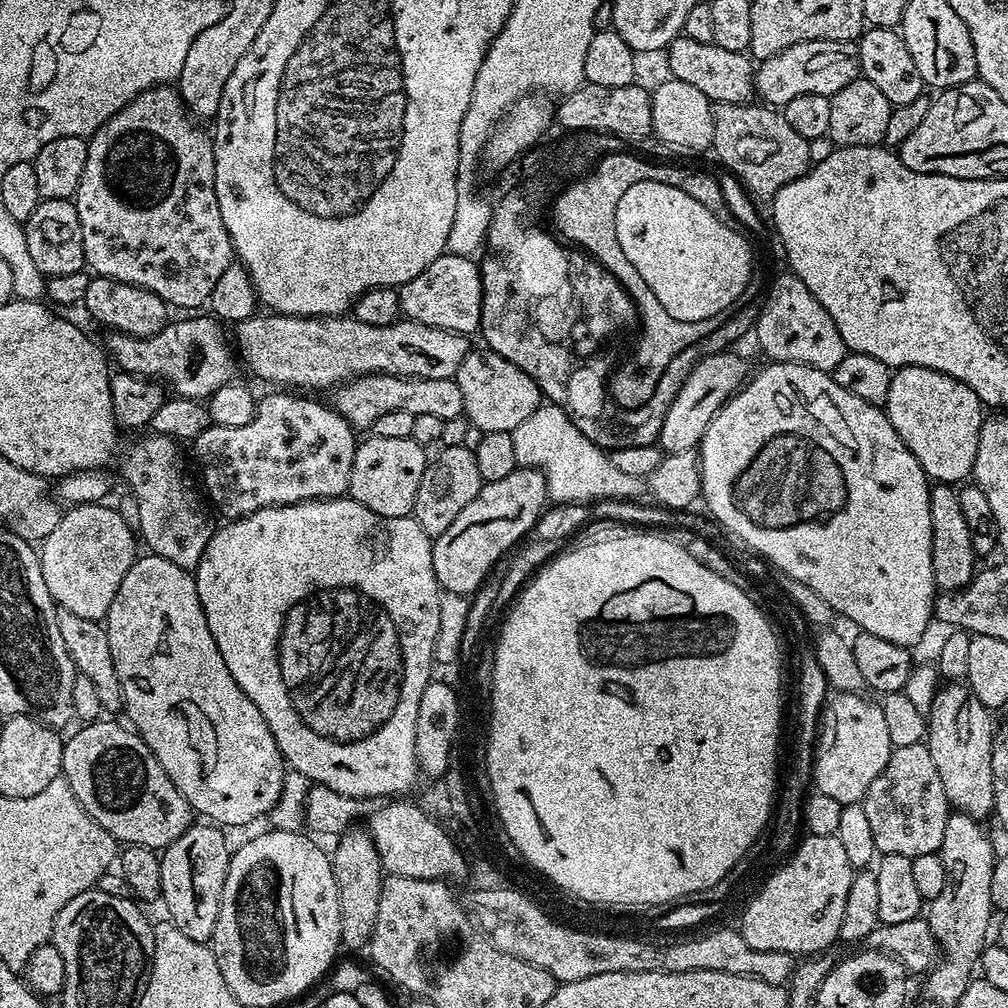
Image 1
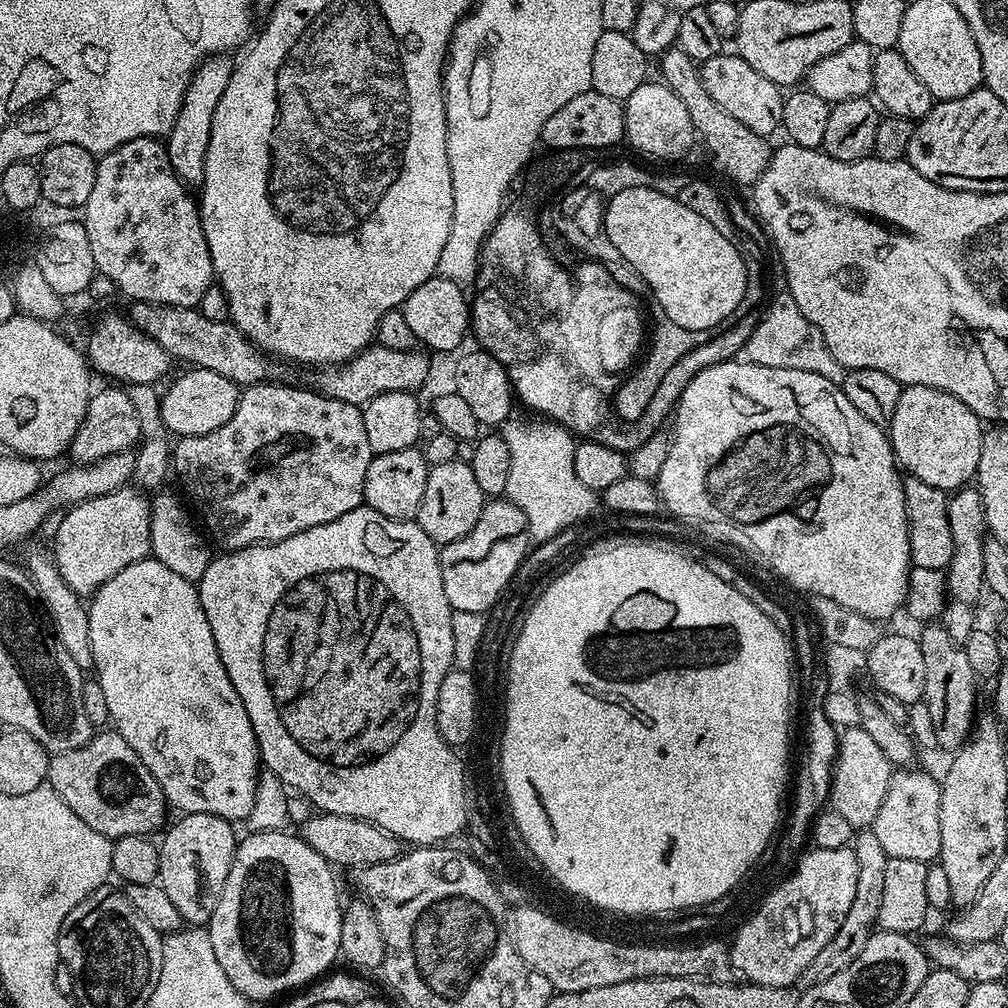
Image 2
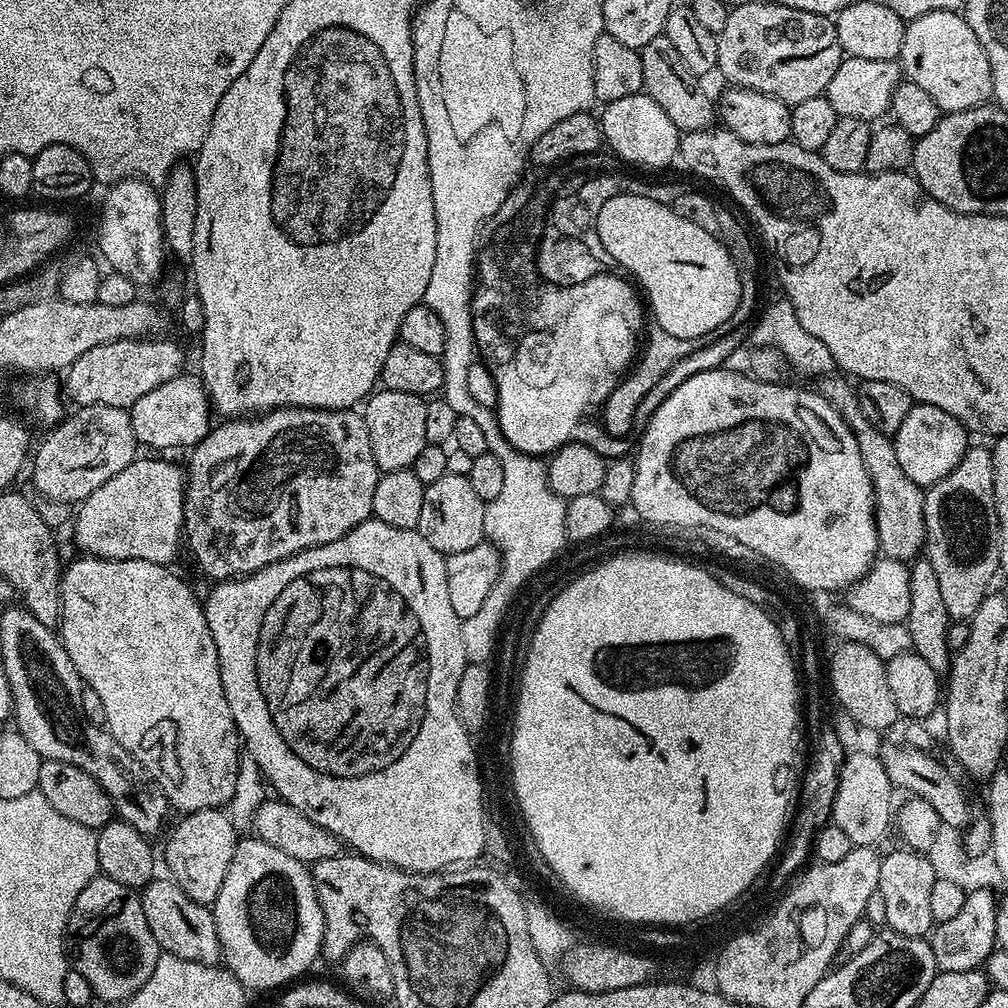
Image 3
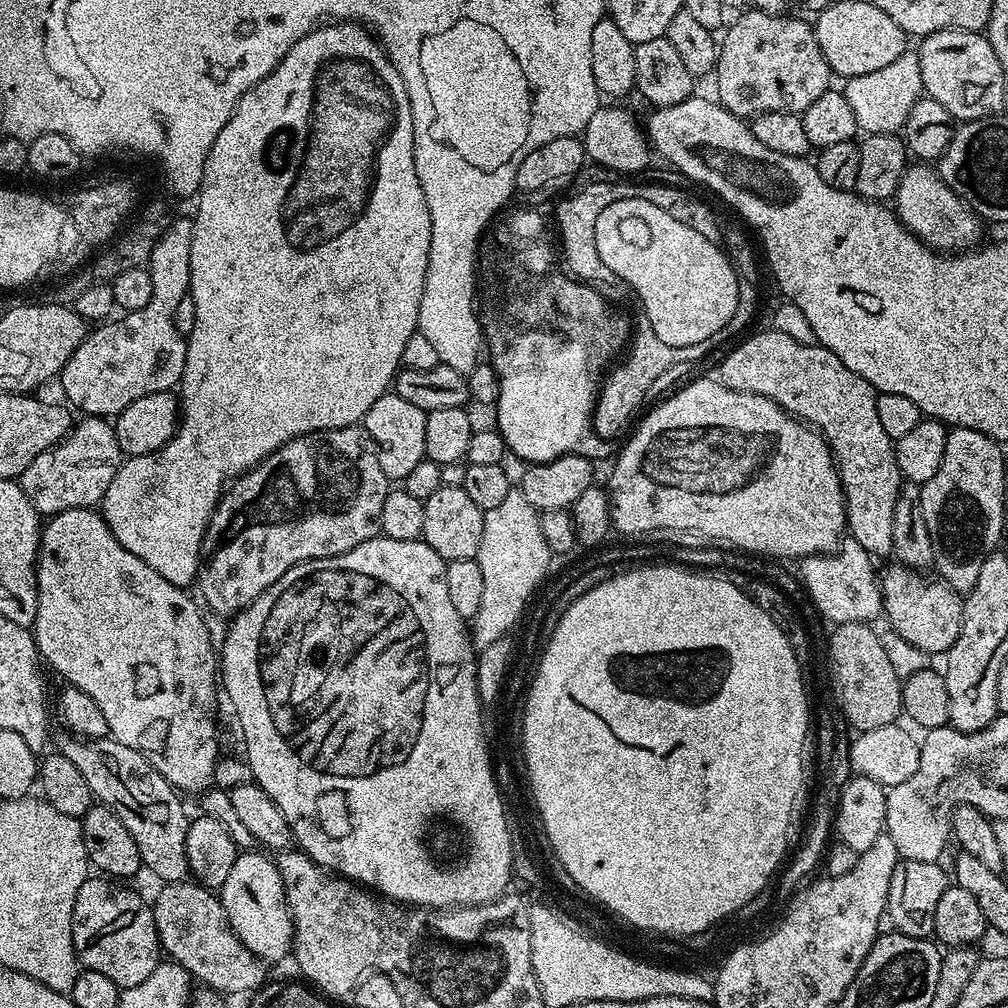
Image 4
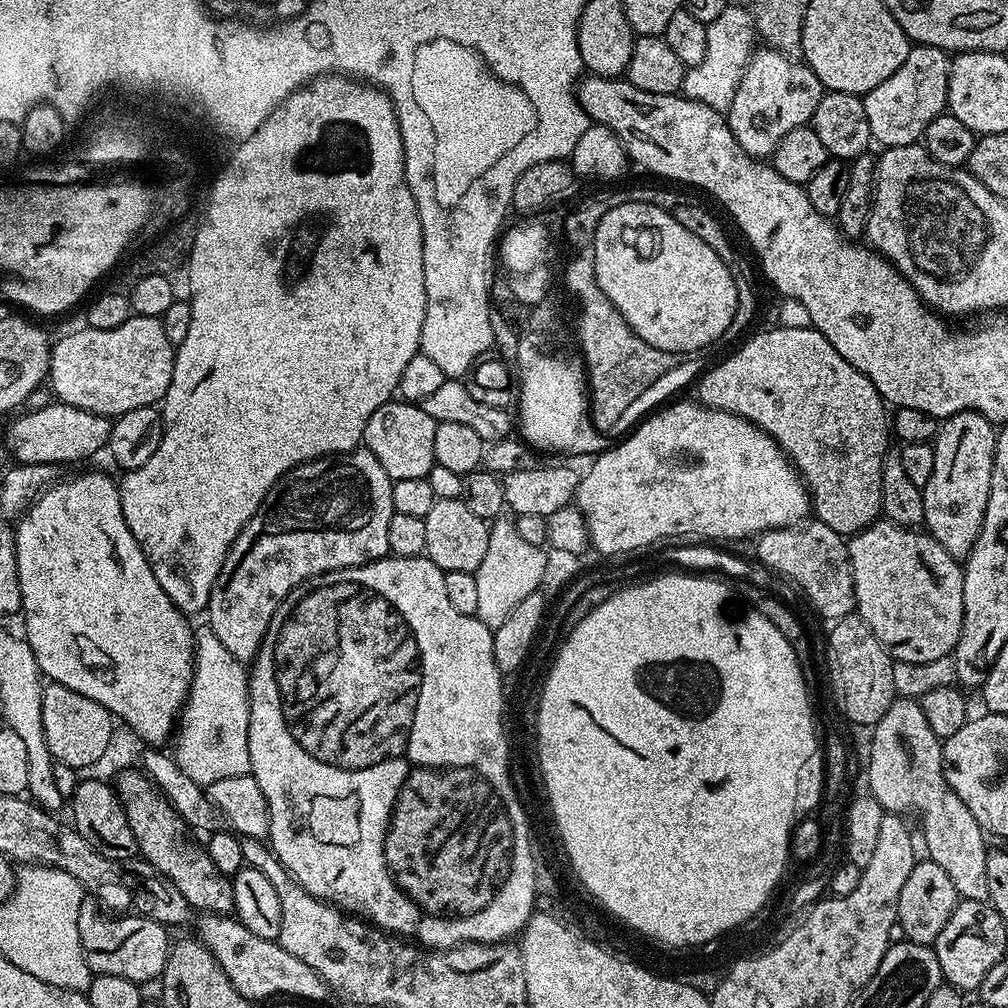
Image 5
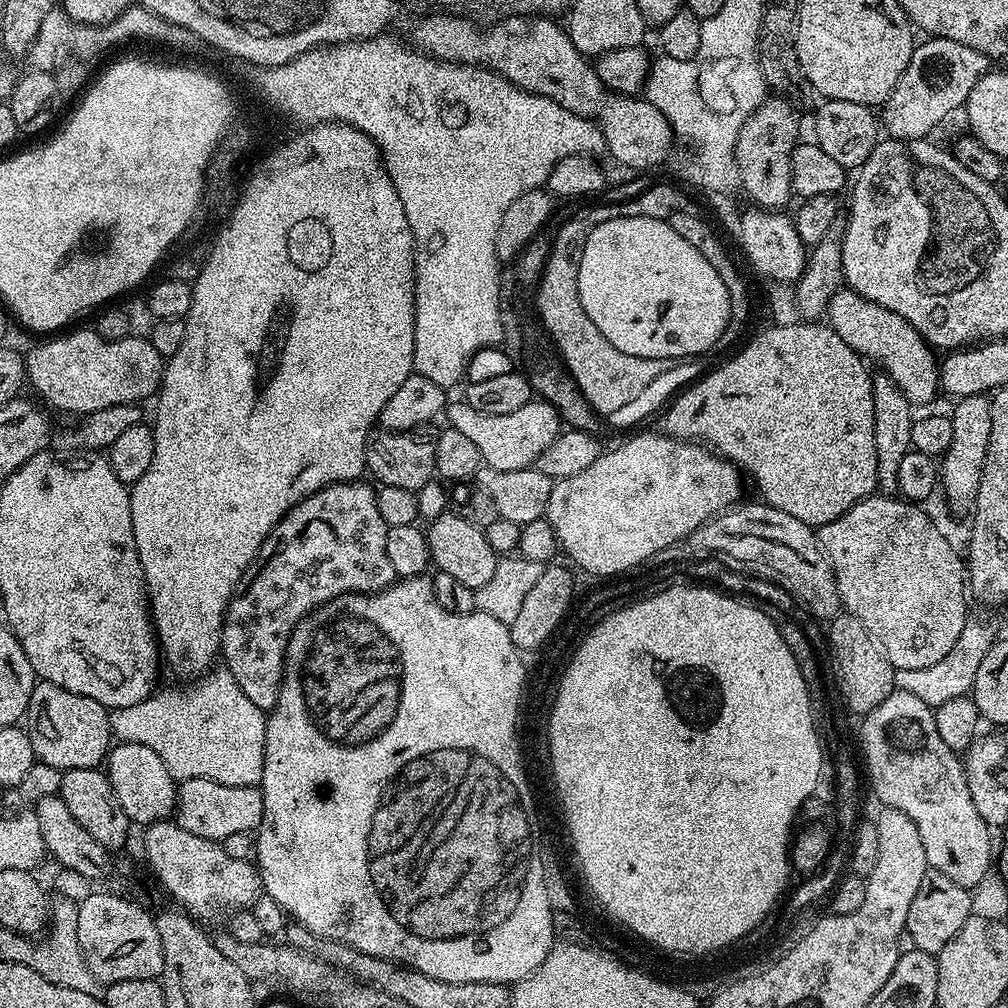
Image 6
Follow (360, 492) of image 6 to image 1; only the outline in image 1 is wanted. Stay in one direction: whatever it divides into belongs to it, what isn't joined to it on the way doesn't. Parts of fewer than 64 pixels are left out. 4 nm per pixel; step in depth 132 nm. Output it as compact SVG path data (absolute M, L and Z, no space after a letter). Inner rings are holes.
M276 390L273 396L268 396L259 401L256 405L256 413L254 418L250 418L250 422L246 422L246 426L209 426L206 430L202 430L202 434L198 434L198 438L194 441L196 448L196 460L200 463L200 476L203 491L206 493L207 499L216 503L218 511L228 520L238 520L241 516L249 516L251 512L257 512L263 508L279 508L282 504L301 504L304 500L331 500L340 498L345 495L350 486L350 470L354 466L354 454L358 443L357 433L352 425L346 422L346 418L342 418L342 414L338 414L327 403L319 404L316 400L307 400L307 395L292 394L296 396L287 396L287 391Z

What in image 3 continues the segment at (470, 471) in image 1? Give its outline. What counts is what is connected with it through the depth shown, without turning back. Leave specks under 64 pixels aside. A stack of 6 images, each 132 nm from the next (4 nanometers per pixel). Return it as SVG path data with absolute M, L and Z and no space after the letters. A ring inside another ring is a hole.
M447 473L438 482L430 482L424 489L422 515L418 517L418 531L434 550L445 557L462 554L474 546L485 543L484 505L486 501L470 486L467 476Z

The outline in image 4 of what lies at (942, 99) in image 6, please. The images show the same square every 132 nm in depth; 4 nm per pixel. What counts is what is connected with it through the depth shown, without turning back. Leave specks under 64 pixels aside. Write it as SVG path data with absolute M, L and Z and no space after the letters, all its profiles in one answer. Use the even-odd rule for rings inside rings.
M906 50L894 58L894 62L878 70L870 70L870 74L847 77L845 84L848 85L843 85L842 91L846 102L850 102L850 110L854 110L856 126L861 133L899 133L910 114L910 106L922 99L924 92L919 51Z

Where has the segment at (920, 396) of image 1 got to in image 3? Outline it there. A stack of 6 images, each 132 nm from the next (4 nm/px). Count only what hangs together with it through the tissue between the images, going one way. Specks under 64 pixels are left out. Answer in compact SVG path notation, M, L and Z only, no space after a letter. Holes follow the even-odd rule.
M916 402L913 403L910 414L906 414L902 426L898 426L892 449L896 451L898 466L902 466L910 482L931 486L946 478L946 474L950 474L950 470L954 470L954 466L962 462L970 447L968 439L970 433L967 428L962 427L958 418L946 414L946 410L938 410L938 406Z

